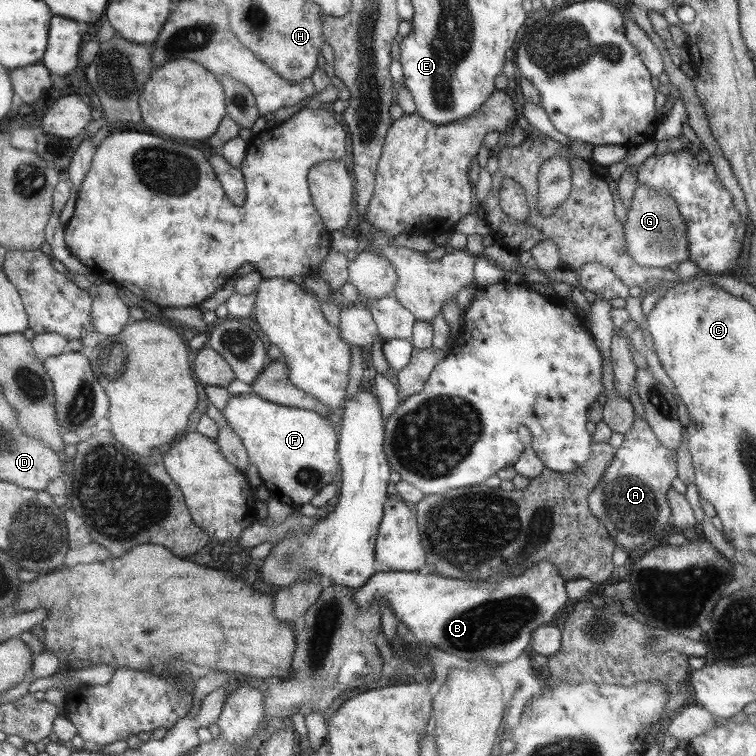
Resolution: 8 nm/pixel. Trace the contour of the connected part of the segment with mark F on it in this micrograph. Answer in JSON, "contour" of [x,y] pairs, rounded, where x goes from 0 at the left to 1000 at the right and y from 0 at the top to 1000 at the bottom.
{"contour":[[[337,520],[308,521],[294,544],[299,562],[324,591],[357,660],[396,672],[406,667],[427,643],[438,640],[446,624],[446,578],[438,561],[411,542],[368,537]]]}

